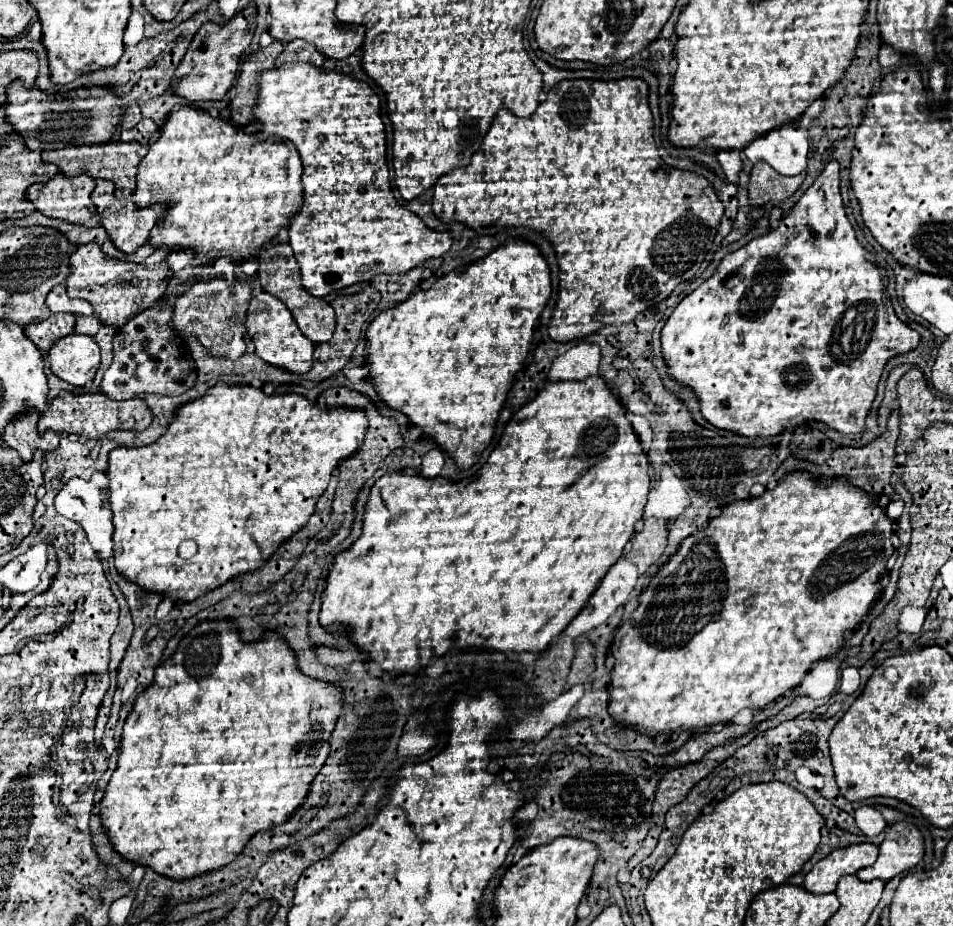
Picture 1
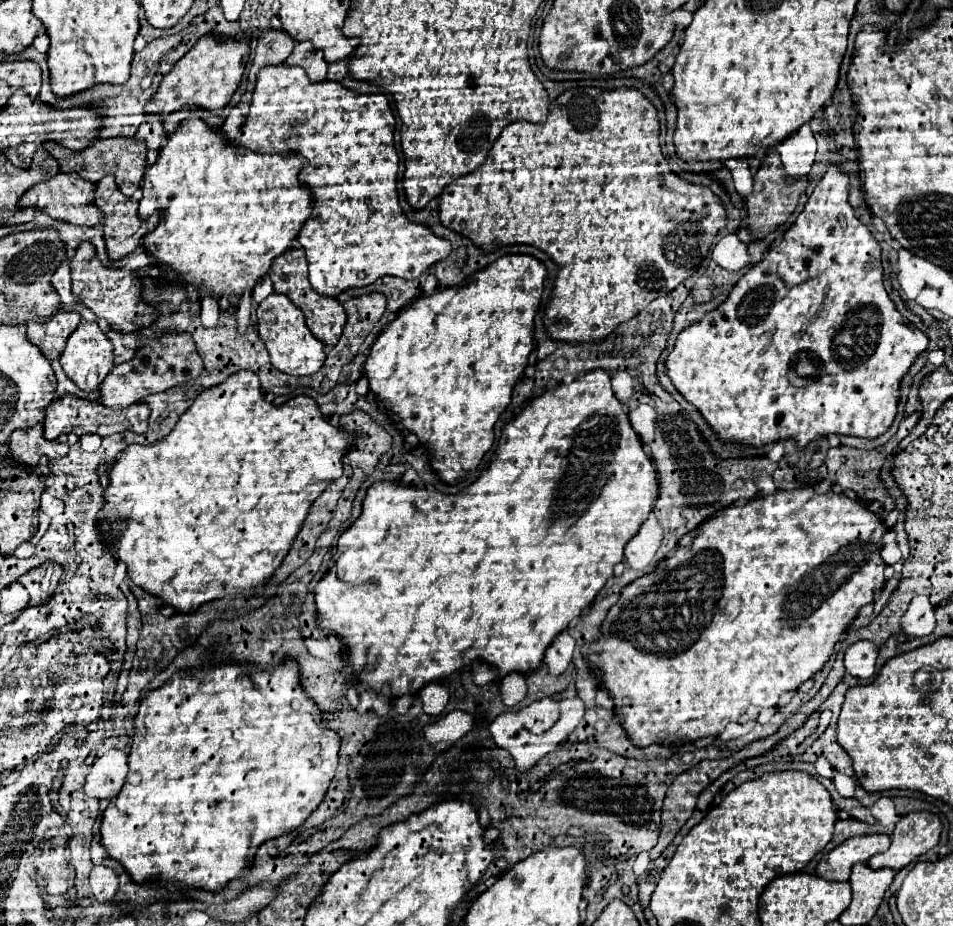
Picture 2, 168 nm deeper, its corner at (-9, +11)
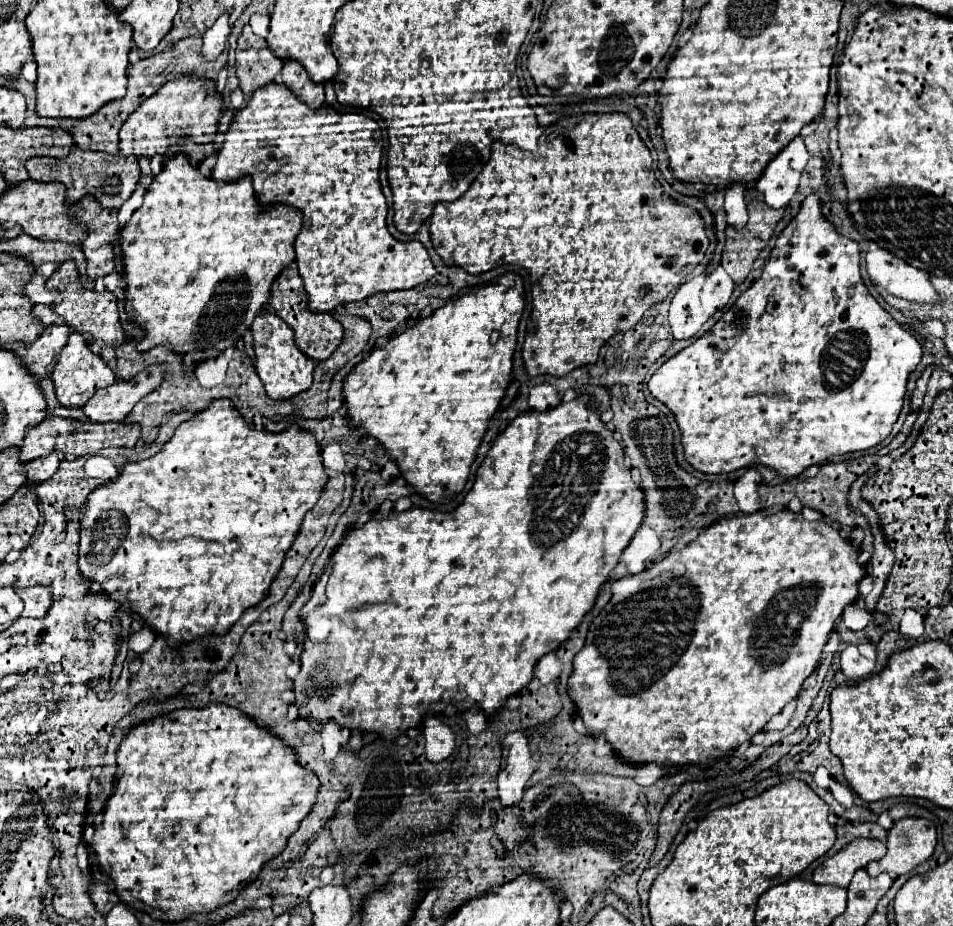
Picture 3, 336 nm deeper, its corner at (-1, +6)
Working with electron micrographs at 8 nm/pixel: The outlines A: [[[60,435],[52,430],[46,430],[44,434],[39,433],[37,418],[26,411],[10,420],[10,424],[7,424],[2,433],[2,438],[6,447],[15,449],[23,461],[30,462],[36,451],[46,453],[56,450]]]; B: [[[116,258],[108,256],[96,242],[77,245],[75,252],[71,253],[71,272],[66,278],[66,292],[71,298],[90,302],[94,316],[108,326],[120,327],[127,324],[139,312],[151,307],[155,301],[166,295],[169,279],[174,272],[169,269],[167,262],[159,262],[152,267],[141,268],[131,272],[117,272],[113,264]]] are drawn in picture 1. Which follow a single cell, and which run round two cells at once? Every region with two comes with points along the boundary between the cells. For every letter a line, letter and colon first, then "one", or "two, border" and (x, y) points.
A: one
B: one

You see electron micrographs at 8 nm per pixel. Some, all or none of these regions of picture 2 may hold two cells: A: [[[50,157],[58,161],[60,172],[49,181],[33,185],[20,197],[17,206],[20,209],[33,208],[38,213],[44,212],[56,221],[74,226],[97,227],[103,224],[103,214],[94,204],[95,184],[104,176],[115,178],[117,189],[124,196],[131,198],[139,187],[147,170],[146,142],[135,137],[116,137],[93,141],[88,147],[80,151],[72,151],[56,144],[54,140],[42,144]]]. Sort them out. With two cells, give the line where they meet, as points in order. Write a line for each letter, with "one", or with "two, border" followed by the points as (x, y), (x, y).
A: two, border (60, 172), (74, 171), (85, 180), (94, 184)

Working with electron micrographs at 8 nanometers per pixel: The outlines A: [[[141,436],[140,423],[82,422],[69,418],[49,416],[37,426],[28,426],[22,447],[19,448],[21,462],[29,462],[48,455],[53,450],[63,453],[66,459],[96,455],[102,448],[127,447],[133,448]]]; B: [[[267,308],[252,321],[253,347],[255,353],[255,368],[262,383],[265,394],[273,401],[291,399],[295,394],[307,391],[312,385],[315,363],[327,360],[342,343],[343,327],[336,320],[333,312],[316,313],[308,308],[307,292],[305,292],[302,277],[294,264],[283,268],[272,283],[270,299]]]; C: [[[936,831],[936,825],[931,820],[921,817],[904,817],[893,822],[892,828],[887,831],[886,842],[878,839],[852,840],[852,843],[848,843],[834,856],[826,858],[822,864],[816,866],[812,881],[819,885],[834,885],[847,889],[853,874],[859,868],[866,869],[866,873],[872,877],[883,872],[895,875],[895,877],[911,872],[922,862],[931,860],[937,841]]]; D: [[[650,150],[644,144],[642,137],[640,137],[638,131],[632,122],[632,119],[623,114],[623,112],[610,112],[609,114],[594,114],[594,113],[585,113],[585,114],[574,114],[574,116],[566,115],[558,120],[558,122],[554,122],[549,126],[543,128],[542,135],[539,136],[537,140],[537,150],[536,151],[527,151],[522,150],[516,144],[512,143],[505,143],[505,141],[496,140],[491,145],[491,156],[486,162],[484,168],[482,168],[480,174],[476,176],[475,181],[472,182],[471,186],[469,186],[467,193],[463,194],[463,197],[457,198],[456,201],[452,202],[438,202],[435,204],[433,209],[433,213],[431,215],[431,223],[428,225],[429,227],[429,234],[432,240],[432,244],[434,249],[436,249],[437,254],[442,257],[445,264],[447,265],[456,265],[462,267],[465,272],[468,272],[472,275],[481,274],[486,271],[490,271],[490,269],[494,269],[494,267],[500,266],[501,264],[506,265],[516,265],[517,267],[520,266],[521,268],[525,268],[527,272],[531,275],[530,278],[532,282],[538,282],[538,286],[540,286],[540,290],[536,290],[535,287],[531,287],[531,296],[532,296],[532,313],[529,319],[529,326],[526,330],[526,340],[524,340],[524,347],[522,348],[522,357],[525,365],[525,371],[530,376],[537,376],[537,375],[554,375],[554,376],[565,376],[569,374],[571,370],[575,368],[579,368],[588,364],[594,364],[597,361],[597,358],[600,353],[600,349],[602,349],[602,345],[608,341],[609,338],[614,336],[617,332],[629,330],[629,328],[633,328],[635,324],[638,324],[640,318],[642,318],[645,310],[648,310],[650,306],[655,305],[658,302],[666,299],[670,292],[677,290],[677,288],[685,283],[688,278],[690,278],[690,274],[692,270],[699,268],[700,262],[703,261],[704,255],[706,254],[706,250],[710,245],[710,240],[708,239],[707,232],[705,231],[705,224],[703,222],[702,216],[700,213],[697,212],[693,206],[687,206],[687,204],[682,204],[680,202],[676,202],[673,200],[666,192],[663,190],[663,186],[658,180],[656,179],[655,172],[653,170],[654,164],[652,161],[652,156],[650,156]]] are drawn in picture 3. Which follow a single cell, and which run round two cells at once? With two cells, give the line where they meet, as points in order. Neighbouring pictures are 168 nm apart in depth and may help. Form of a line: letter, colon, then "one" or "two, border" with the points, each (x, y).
A: one
B: two, border (267, 309), (275, 312), (287, 324), (294, 333), (295, 344), (315, 362)
C: two, border (886, 842), (885, 853), (879, 859), (870, 861), (865, 868)
D: one

